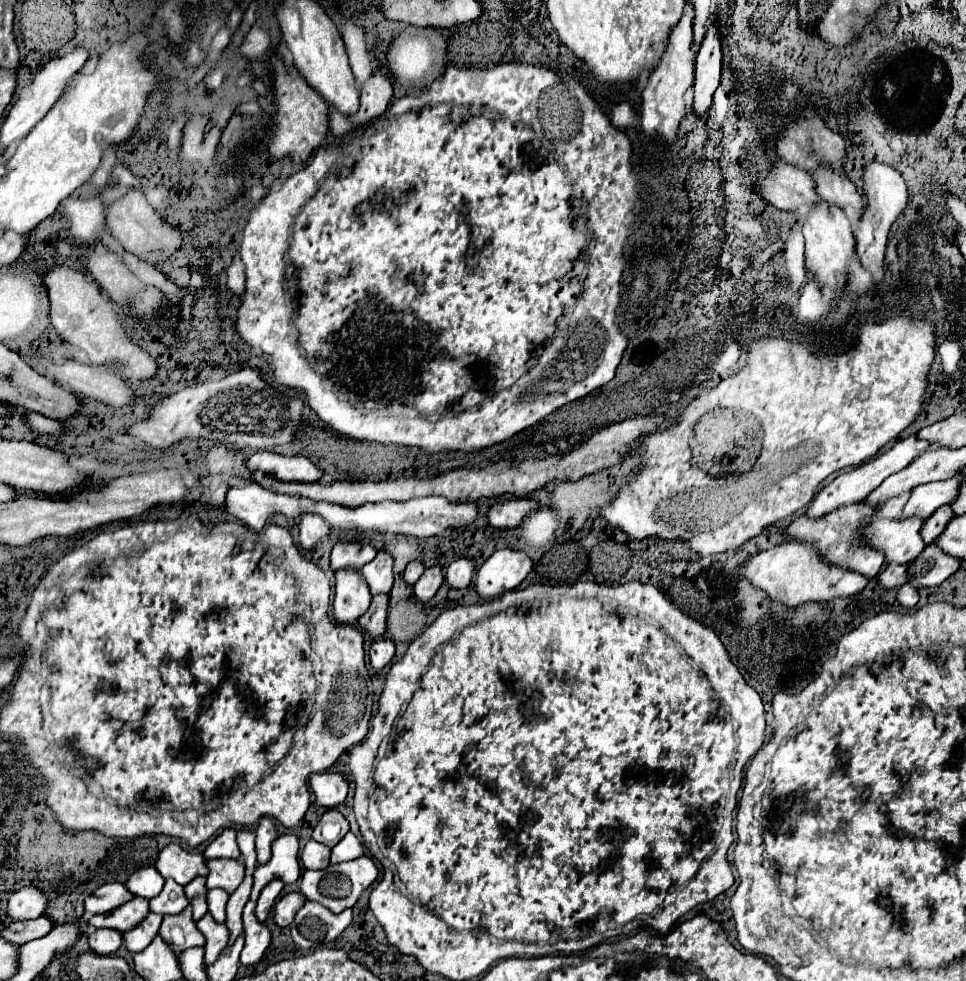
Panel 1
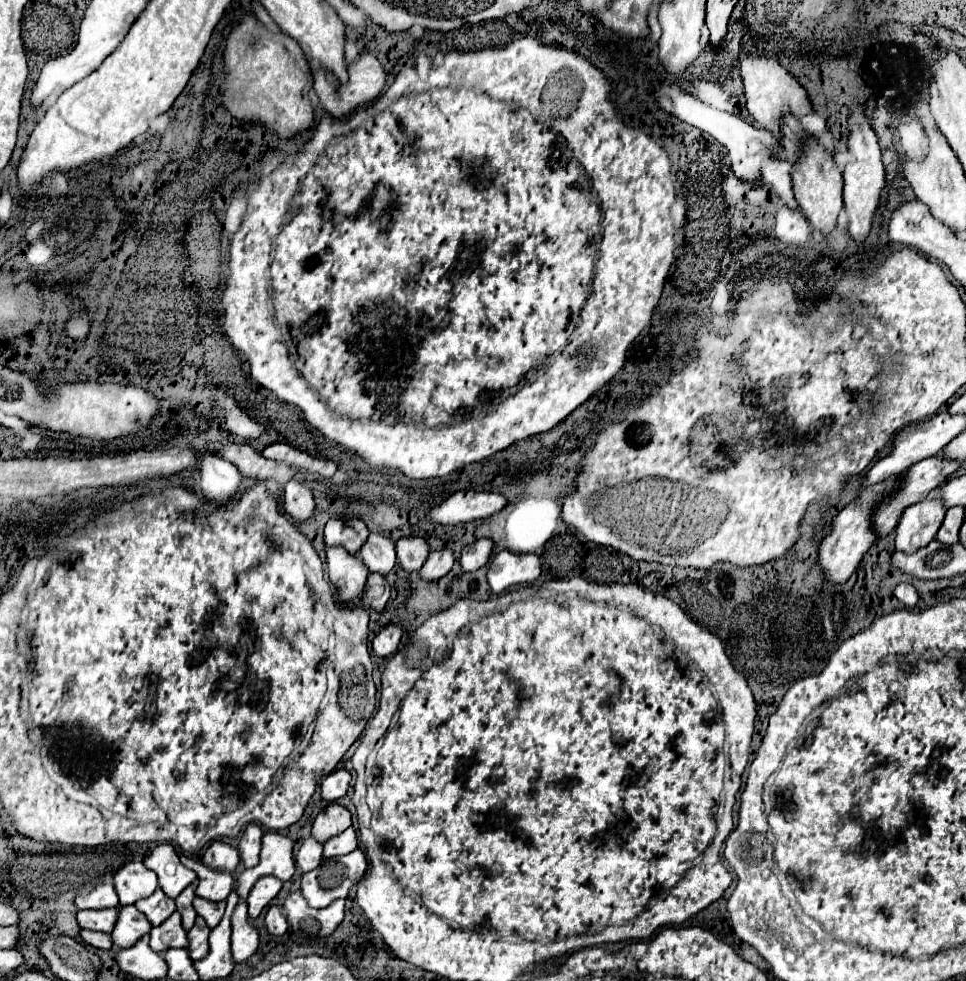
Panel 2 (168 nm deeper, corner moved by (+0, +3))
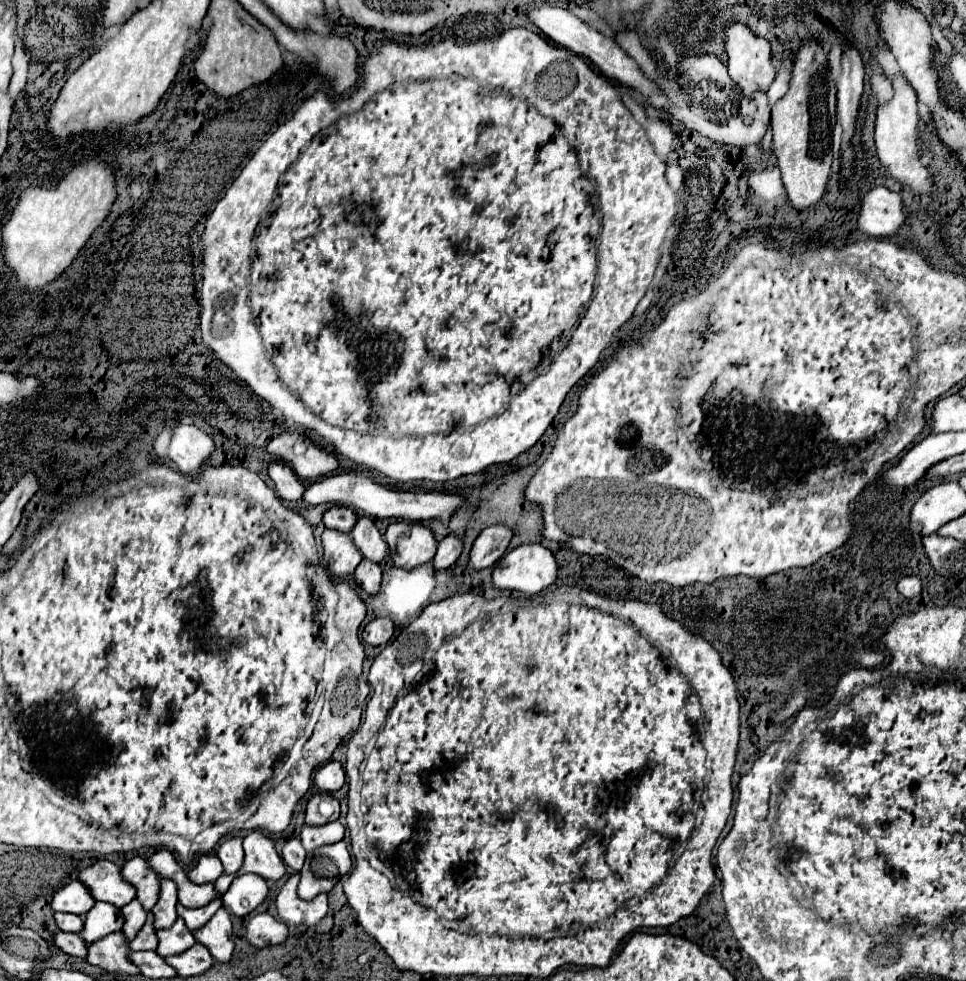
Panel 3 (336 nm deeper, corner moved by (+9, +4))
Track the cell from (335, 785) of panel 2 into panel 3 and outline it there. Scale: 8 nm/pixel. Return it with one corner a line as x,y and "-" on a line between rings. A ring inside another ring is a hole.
328,761
326,765
322,765
314,777
316,787
322,793
334,793
344,785
344,767
340,761

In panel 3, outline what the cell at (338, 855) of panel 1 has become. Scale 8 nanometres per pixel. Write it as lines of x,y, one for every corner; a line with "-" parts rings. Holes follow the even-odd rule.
340,821
328,823
328,825
320,825
320,827
304,825
302,831
300,831
300,841
302,841
302,847
306,851
312,851
312,849
322,847
322,845
338,843
342,839
344,839
344,827
340,825

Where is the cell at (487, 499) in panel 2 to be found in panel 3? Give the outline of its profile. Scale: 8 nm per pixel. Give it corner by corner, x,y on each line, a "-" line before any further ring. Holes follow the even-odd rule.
356,471
350,473
338,473
338,475
326,475
318,477
316,481
310,481
304,489
304,497
308,505
318,503
332,503
332,505
346,505
354,509
362,509
364,515
370,515
374,519
412,519
412,521
424,521
424,519
442,519
442,523
448,523
450,515
464,503
464,497
460,495
444,495
444,493
410,493
410,491
392,491
382,487
380,483
372,481
366,475
360,475

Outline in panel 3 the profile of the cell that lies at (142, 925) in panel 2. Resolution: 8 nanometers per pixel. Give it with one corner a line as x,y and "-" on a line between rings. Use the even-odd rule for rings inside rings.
96,903
84,915
84,929
80,931
80,937
84,937
86,943
92,943
108,933
120,931
122,923
124,923
124,919
120,915
120,909
116,909
108,903

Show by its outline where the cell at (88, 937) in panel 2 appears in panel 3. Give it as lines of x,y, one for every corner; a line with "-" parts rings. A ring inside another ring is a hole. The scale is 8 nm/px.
58,931
58,933
54,935
54,947
58,947
62,953
72,955
72,957
80,957
80,959
86,957
86,943
84,943
82,937
76,935
76,933

